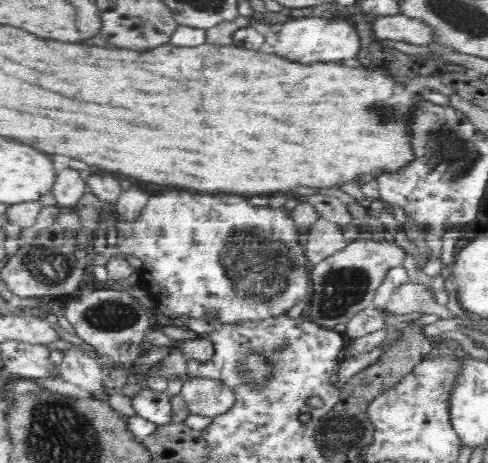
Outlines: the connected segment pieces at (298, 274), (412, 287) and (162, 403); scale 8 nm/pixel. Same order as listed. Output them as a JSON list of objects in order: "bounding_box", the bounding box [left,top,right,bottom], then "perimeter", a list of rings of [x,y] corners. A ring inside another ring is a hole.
[{"bounding_box":[116,190,312,326],"perimeter":[[[168,190],[144,204],[136,220],[116,216],[118,233],[116,253],[134,256],[142,262],[137,270],[138,285],[152,297],[170,318],[217,322],[221,326],[238,326],[285,316],[298,301],[309,299],[312,289],[308,275],[307,249],[300,244],[301,228],[286,208],[254,206],[238,194],[202,194]]]},{"bounding_box":[384,283,452,318],"perimeter":[[[409,283],[400,286],[400,289],[388,299],[384,309],[384,312],[390,315],[421,312],[421,314],[437,314],[440,318],[452,316],[446,305],[438,303],[433,288],[424,284]]]},{"bounding_box":[132,389,174,424],"perimeter":[[[144,389],[144,392],[140,392],[138,396],[132,398],[132,404],[136,414],[156,424],[174,423],[171,397],[166,391]]]}]

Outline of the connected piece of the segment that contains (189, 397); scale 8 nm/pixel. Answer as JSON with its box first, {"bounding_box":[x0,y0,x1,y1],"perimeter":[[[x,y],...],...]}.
{"bounding_box":[181,377,236,416],"perimeter":[[[196,377],[183,381],[181,393],[188,409],[202,416],[220,416],[236,406],[236,389],[220,379]]]}

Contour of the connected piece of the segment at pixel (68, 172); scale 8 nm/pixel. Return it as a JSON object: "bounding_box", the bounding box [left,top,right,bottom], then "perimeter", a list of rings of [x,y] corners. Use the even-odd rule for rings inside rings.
{"bounding_box":[52,167,88,209],"perimeter":[[[66,167],[57,174],[52,194],[57,200],[57,206],[62,209],[72,209],[88,190],[85,174]]]}

